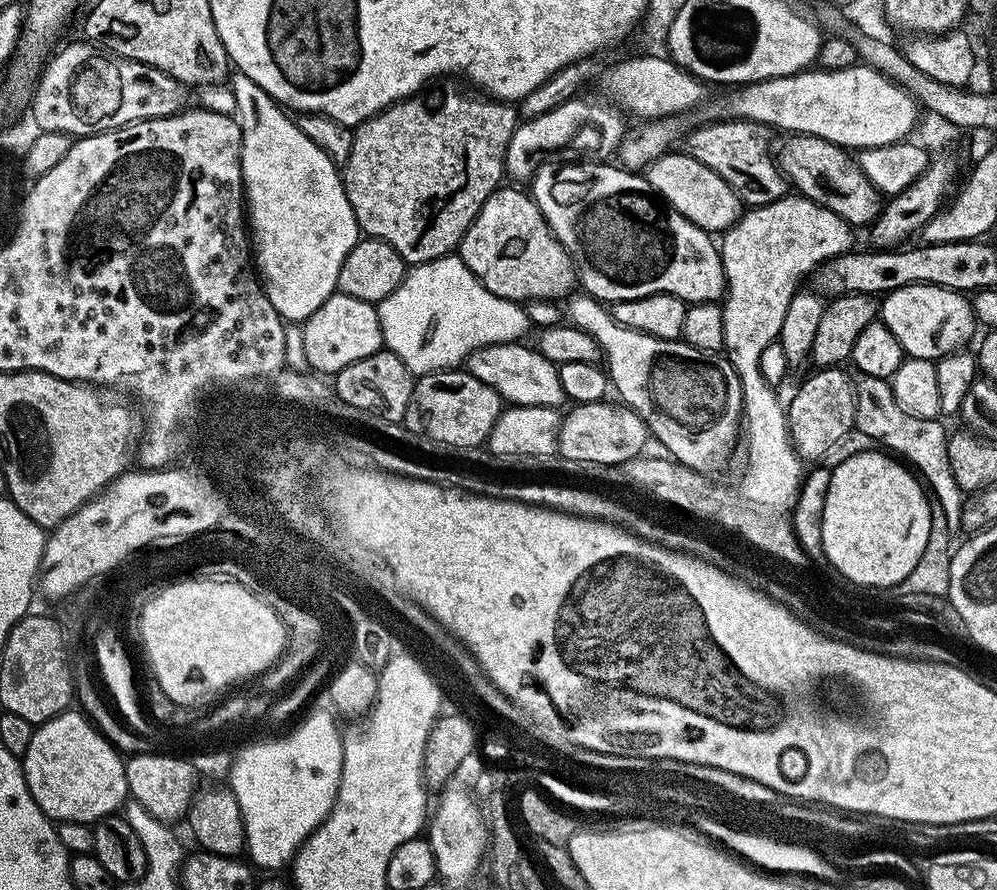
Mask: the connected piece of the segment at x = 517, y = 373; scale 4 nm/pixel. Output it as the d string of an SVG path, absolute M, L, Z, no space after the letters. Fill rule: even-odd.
M527 343L481 344L468 355L466 371L486 382L490 390L500 395L501 401L521 408L522 406L542 406L543 408L561 407L566 397L560 381L560 369L549 362L535 347L527 348Z

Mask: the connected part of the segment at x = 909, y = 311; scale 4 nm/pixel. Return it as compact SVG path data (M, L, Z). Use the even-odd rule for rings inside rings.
M911 284L887 293L878 308L879 319L898 338L905 357L914 360L941 360L946 354L959 352L978 328L972 301L965 293L933 284Z

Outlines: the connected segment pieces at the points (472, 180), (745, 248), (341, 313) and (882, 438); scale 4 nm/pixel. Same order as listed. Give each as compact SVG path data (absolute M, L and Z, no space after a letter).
M439 84L432 86L437 86L437 88L429 87L417 95L406 96L398 103L385 108L383 112L379 112L378 115L355 125L352 133L354 146L350 150L350 158L342 166L346 198L354 210L354 218L358 222L361 233L365 237L381 240L390 246L394 246L394 250L398 250L398 254L404 259L405 265L408 266L425 264L443 256L451 256L459 249L462 238L468 227L474 222L478 210L482 210L486 198L490 198L490 194L501 187L503 180L500 179L505 179L504 159L506 158L506 148L510 146L510 138L514 134L518 123L517 109L511 103L495 99L487 94L481 94L472 86L460 89L456 84Z
M786 194L781 200L775 200L769 204L763 204L757 208L749 207L747 211L741 215L740 219L723 233L722 239L719 241L720 261L724 264L724 278L726 281L726 295L722 301L724 309L724 346L723 355L728 357L730 366L734 366L734 370L740 379L742 386L742 402L744 403L744 418L742 421L742 452L744 448L744 477L741 478L739 487L742 489L742 495L745 500L759 505L764 510L786 510L791 509L796 502L796 498L800 493L802 477L805 475L806 468L802 463L801 456L796 452L796 448L792 442L792 436L788 428L788 413L785 405L776 397L777 389L766 382L766 378L762 378L762 350L766 350L766 346L777 343L780 339L780 331L782 330L782 322L786 316L787 307L790 306L791 299L794 298L796 292L801 287L800 276L815 273L821 264L825 264L828 260L834 260L837 256L844 255L853 247L852 244L853 229L838 214L834 214L830 210L826 210L826 206L822 206L818 202L808 200L805 196L799 194Z
M333 294L329 300L322 302L322 306L318 306L318 310L314 310L314 314L310 314L310 318L303 321L302 327L309 369L320 374L341 372L346 366L350 366L350 362L358 362L358 358L366 358L370 354L381 351L384 342L377 305L339 294Z
M860 376L855 381L855 390L855 431L874 438L881 449L887 450L905 465L915 469L919 479L926 485L934 504L942 508L942 514L946 516L950 528L959 529L966 494L958 486L958 482L954 482L954 470L950 470L949 429L944 429L939 419L918 418L902 410L898 398L894 398L891 383L887 380Z

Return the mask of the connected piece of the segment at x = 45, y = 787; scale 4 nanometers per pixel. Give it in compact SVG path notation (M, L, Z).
M79 710L62 712L39 725L30 738L30 750L22 758L30 794L48 819L89 826L125 807L130 793L124 765L121 753Z

